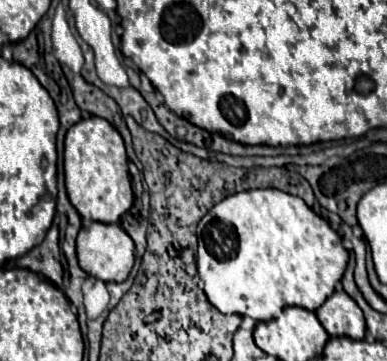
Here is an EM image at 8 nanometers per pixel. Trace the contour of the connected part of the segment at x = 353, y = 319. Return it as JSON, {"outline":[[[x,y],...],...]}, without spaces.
{"outline":[[[337,289],[315,313],[325,331],[333,337],[335,335],[345,335],[351,339],[365,337],[363,311],[343,289]]]}

